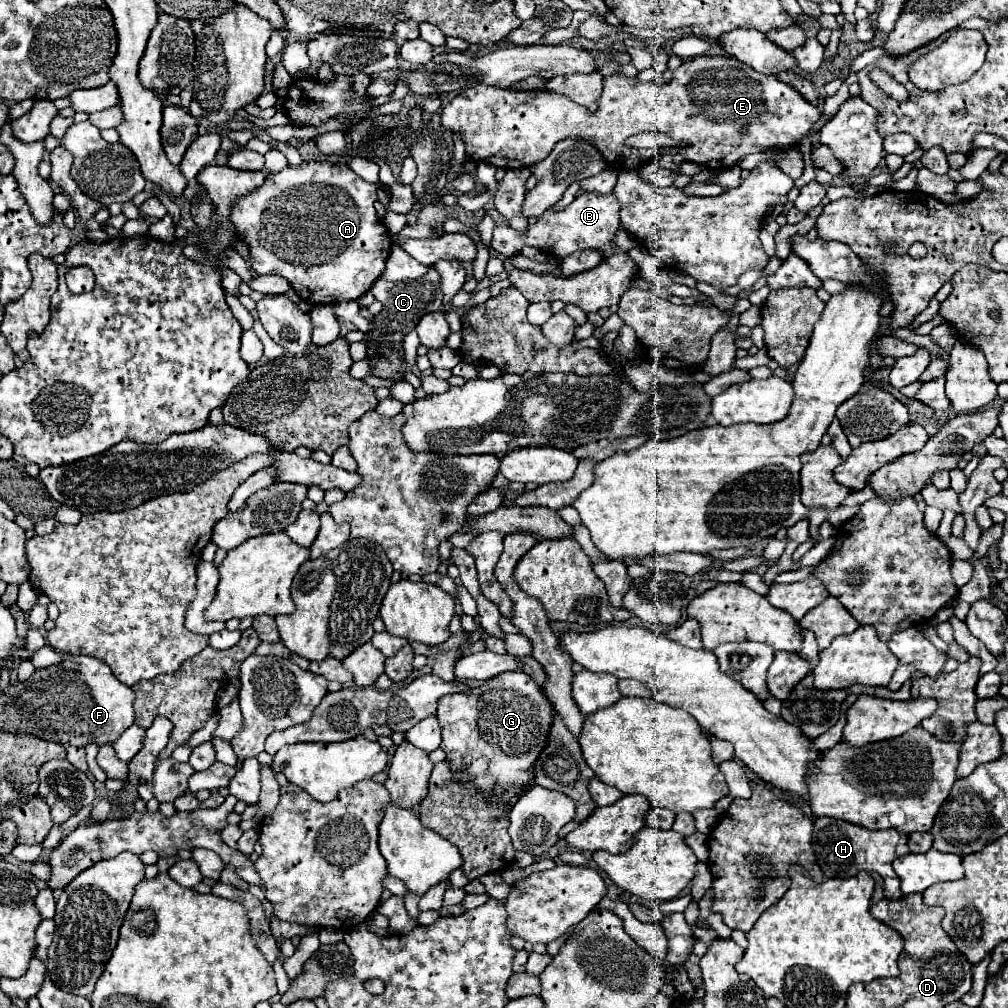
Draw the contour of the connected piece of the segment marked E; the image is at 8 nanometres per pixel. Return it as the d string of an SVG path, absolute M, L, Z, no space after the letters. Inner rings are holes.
M693 57L685 61L679 69L667 69L663 75L657 75L651 83L641 83L623 75L605 77L605 87L599 99L599 109L591 113L587 107L573 103L569 97L539 89L539 91L513 91L513 89L495 89L485 85L475 85L459 93L441 115L443 127L459 131L467 155L475 161L485 161L501 169L519 169L531 167L537 161L543 161L553 147L565 137L583 137L589 139L603 155L609 167L617 169L639 169L639 149L625 147L625 139L643 131L665 133L671 139L691 141L691 147L669 147L669 153L681 153L685 161L697 165L709 165L709 169L727 169L737 165L749 153L761 153L769 149L787 149L799 145L799 139L811 129L819 119L821 111L807 103L793 87L781 83L775 75L759 75L745 63L731 57ZM741 129L749 129L749 135L741 135Z

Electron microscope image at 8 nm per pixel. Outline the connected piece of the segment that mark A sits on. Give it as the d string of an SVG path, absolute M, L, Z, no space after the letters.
M303 161L301 165L297 165L297 167L291 167L291 165L287 165L283 171L279 171L279 173L269 173L267 177L265 177L265 183L261 185L261 187L255 187L251 193L247 193L247 195L241 195L239 199L237 199L237 203L233 203L233 207L231 207L231 215L229 215L229 219L231 219L231 223L233 223L233 227L235 227L235 231L237 231L237 235L243 239L243 243L247 245L247 249L249 249L249 263L251 263L251 269L257 273L257 275L281 275L281 277L285 277L289 283L291 283L291 287L295 289L295 293L305 301L305 303L309 303L309 305L335 305L335 303L339 303L339 301L355 301L355 299L359 299L361 295L365 295L371 287L373 287L373 283L379 279L379 275L383 273L383 269L385 269L385 261L387 261L387 257L389 257L389 253L391 253L391 233L389 233L389 229L383 225L383 221L377 217L377 213L375 213L375 207L373 207L373 203L377 201L377 187L373 185L373 183L367 183L367 181L363 181L359 175L355 175L347 165L335 165L335 163L329 163L329 161Z

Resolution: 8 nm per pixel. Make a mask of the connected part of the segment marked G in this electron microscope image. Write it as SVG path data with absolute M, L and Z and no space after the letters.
M509 671L493 677L481 689L471 689L467 693L453 693L439 699L437 721L441 727L441 749L445 751L445 763L449 763L453 773L461 773L463 783L473 783L483 793L495 791L493 787L503 787L505 803L513 805L529 787L533 787L533 765L541 751L545 749L549 729L553 723L553 705L545 697L543 689L523 671Z

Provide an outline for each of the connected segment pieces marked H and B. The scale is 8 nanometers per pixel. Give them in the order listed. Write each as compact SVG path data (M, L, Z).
M817 817L813 823L813 849L817 855L817 863L821 865L823 873L827 877L853 877L859 873L859 869L865 871L877 871L883 875L885 883L885 897L887 899L901 899L901 887L899 887L899 877L893 871L891 863L909 853L907 847L907 835L897 833L897 831L869 831L865 827L847 823L847 821L837 821L833 817Z
M583 193L577 195L575 201L563 209L563 211L545 211L537 219L537 223L529 225L525 233L517 233L509 225L497 225L491 239L491 249L495 249L501 255L513 257L517 255L525 245L537 247L545 253L551 253L555 257L567 257L581 249L599 249L605 257L617 253L619 249L613 247L615 233L619 229L619 203L613 193L609 195L597 195L597 193Z

